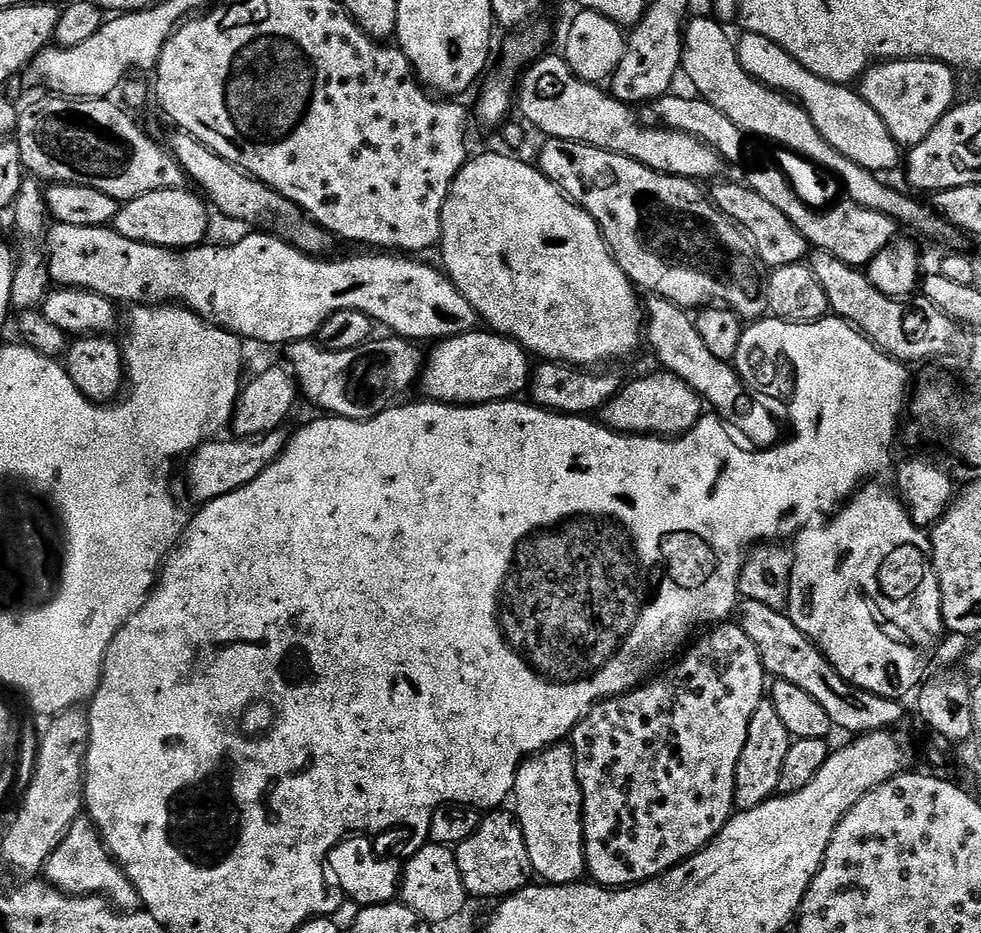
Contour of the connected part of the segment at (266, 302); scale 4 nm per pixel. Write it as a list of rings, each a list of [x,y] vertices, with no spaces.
[[[53,223],[46,237],[48,273],[57,285],[66,288],[85,288],[97,292],[113,302],[127,306],[159,306],[179,302],[219,328],[232,332],[245,341],[257,340],[260,344],[287,346],[296,340],[310,340],[338,310],[354,310],[371,316],[377,325],[385,324],[389,333],[403,336],[413,342],[439,342],[452,336],[461,336],[477,327],[478,317],[474,306],[439,267],[419,264],[419,259],[405,258],[400,254],[368,254],[348,256],[345,260],[328,260],[307,256],[293,244],[264,230],[252,230],[237,244],[215,248],[212,242],[195,248],[173,250],[153,244],[134,242],[122,238],[115,227],[66,226]]]

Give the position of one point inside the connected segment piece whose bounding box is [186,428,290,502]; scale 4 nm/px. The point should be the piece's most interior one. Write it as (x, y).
(218, 467)

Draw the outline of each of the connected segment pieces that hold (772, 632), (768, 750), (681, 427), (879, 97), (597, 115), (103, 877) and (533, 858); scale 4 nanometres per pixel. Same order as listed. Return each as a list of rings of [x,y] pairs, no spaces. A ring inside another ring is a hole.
[[[741,599],[734,613],[734,620],[739,624],[742,634],[746,634],[746,638],[750,638],[750,642],[754,642],[754,646],[758,650],[758,658],[762,658],[765,673],[776,680],[785,680],[793,686],[799,686],[801,690],[806,690],[806,694],[810,694],[810,698],[816,699],[822,706],[822,710],[826,710],[826,714],[830,714],[830,722],[839,731],[841,728],[844,732],[852,732],[848,734],[863,734],[892,730],[897,727],[895,724],[903,718],[904,708],[900,705],[903,703],[899,699],[891,700],[846,682],[846,678],[842,678],[842,674],[838,674],[838,670],[824,657],[822,650],[818,650],[815,642],[806,638],[806,634],[802,634],[802,630],[798,630],[798,626],[794,626],[787,611],[770,610],[770,606],[762,606],[762,602]]]
[[[765,698],[750,718],[750,730],[746,730],[746,746],[742,746],[742,758],[738,758],[734,794],[736,812],[754,810],[754,806],[762,806],[762,802],[777,795],[778,778],[782,778],[782,761],[786,759],[786,750],[790,750],[793,739],[782,723],[782,718],[778,718],[778,710],[774,710],[771,699]]]
[[[656,370],[653,376],[641,380],[629,379],[620,393],[600,409],[598,416],[605,428],[625,432],[628,436],[683,436],[705,415],[706,405],[702,397],[682,378],[672,372]]]
[[[886,60],[877,62],[860,77],[860,97],[886,122],[886,130],[901,146],[922,142],[957,103],[957,73],[941,60]]]
[[[544,54],[540,56],[538,60],[534,64],[531,65],[523,73],[522,79],[518,84],[518,112],[525,116],[526,119],[529,120],[530,123],[533,124],[534,127],[537,128],[540,132],[545,132],[543,135],[545,137],[554,139],[554,140],[573,140],[574,142],[578,142],[579,144],[588,144],[592,148],[601,148],[602,150],[606,150],[607,152],[613,152],[614,154],[622,154],[626,158],[630,158],[634,162],[638,162],[642,166],[646,166],[647,168],[653,168],[656,172],[663,172],[665,176],[684,176],[687,180],[695,180],[697,182],[705,182],[704,180],[711,181],[713,178],[711,176],[716,176],[719,174],[723,168],[726,168],[725,161],[721,160],[720,156],[716,151],[711,148],[708,144],[704,143],[704,141],[699,140],[697,136],[691,136],[690,134],[686,134],[685,132],[679,132],[678,130],[674,130],[673,128],[665,128],[663,126],[657,126],[655,123],[652,124],[643,124],[640,121],[639,111],[634,110],[633,105],[624,104],[621,100],[616,99],[615,96],[609,94],[601,85],[599,84],[591,84],[590,82],[586,82],[582,78],[578,78],[574,74],[574,70],[570,70],[570,66],[564,61],[563,55],[556,54],[556,56],[550,56],[550,54]]]
[[[87,818],[77,820],[72,826],[70,835],[62,838],[58,850],[54,850],[54,854],[48,859],[46,876],[53,886],[72,896],[95,894],[117,902],[116,900],[122,899],[123,896],[131,897],[134,892],[128,875],[108,853],[104,841],[100,839],[100,833],[96,831],[92,821]]]
[[[561,742],[529,756],[516,772],[514,815],[522,826],[532,871],[544,884],[575,884],[585,875],[584,799],[571,743]]]

